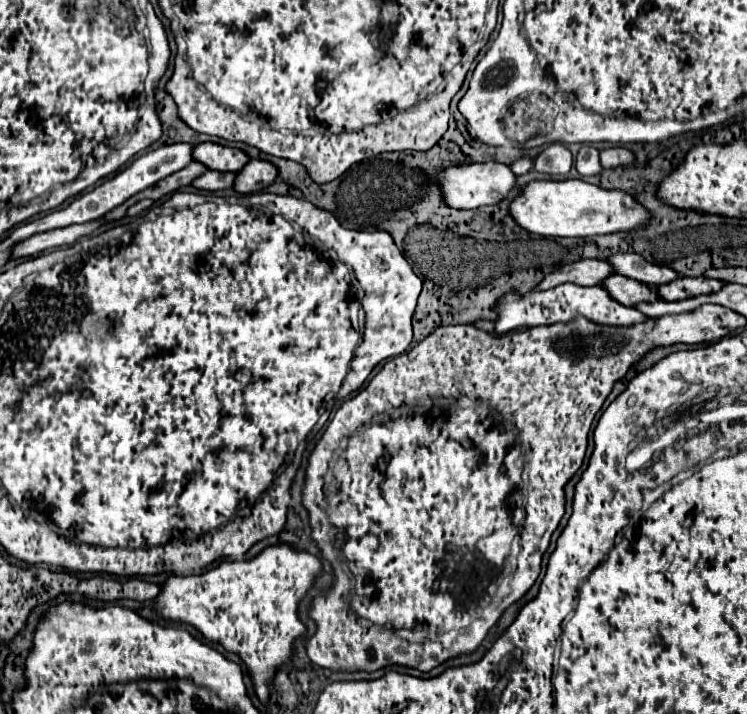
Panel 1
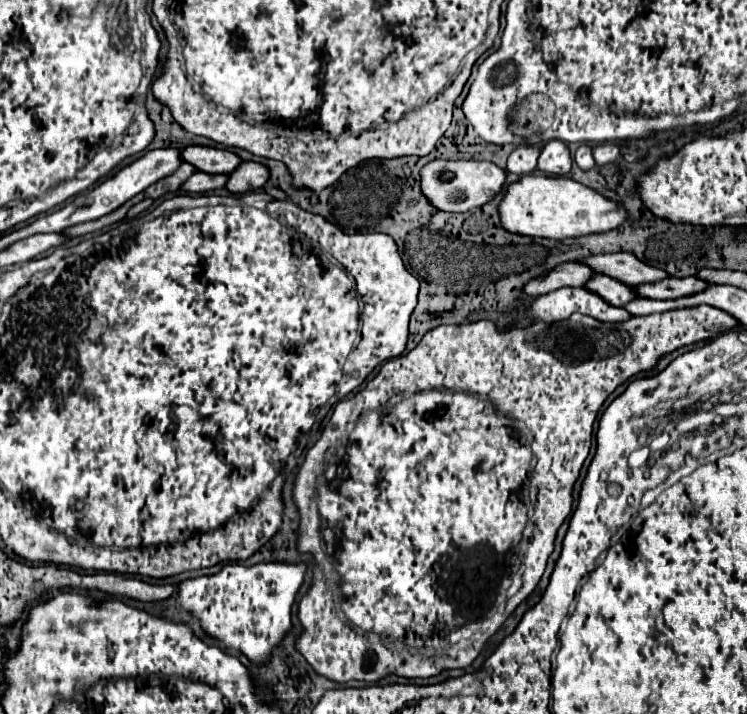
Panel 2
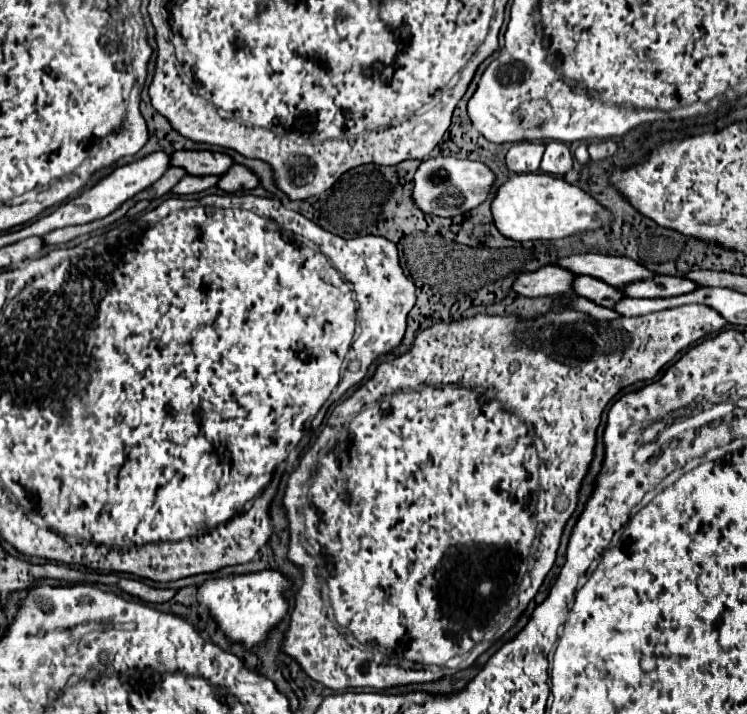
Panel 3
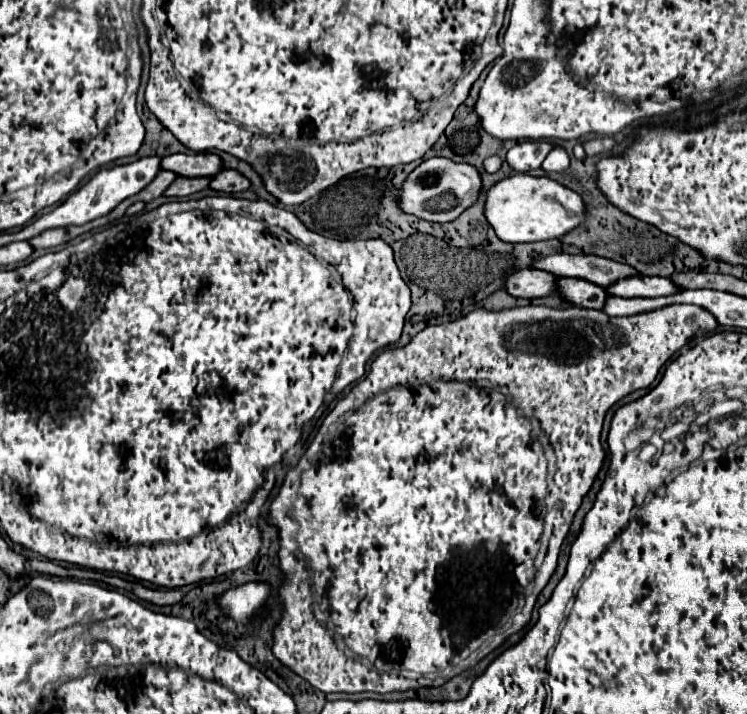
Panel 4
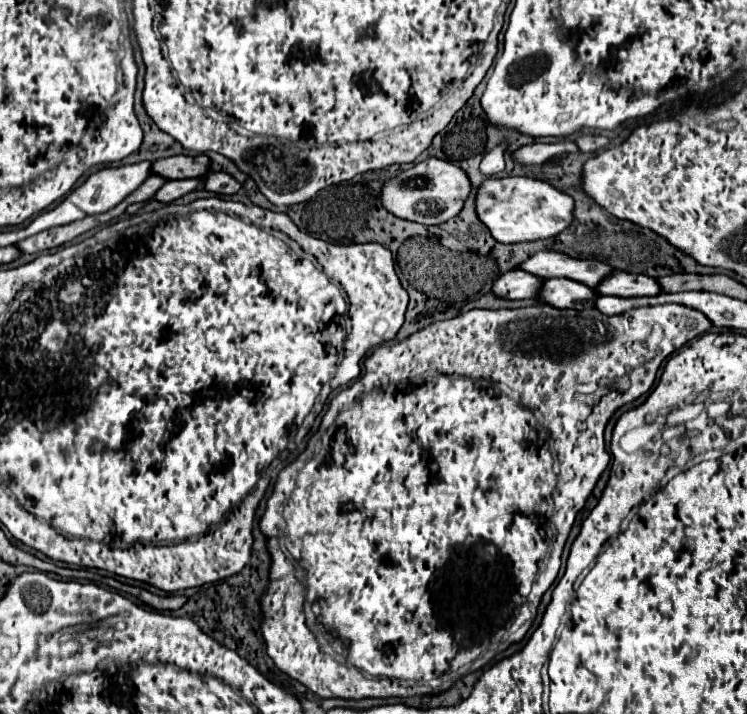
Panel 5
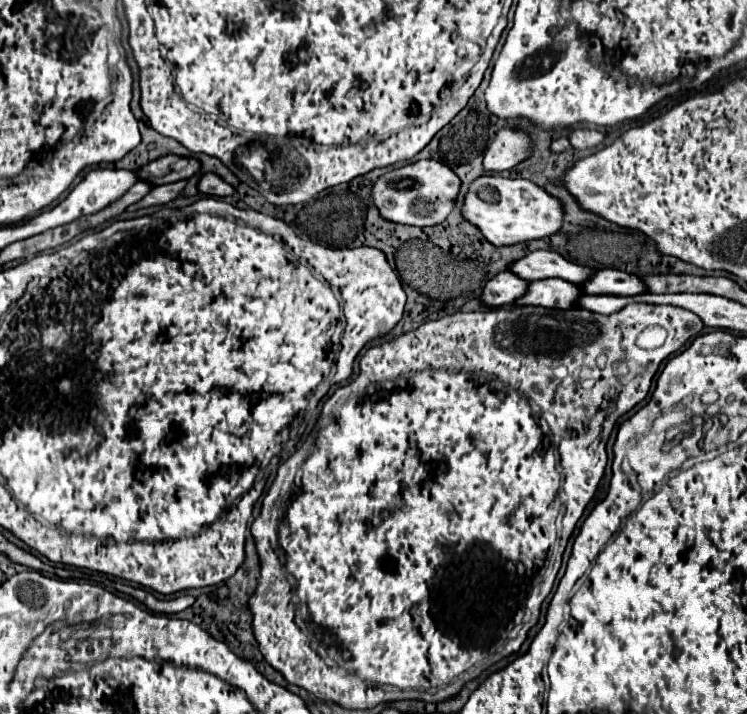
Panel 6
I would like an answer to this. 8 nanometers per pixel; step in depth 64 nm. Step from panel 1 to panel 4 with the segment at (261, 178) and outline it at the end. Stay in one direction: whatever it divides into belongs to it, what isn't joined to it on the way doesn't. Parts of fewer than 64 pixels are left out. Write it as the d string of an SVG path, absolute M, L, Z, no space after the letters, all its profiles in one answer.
M220 170L216 176L212 176L210 180L210 188L216 192L242 192L250 186L250 182L236 170Z

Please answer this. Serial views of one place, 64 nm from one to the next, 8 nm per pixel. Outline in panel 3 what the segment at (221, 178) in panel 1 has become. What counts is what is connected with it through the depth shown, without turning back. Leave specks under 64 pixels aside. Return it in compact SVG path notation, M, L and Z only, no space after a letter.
M184 176L174 188L172 194L178 196L188 196L188 194L196 194L202 190L208 190L212 186L216 186L218 176Z

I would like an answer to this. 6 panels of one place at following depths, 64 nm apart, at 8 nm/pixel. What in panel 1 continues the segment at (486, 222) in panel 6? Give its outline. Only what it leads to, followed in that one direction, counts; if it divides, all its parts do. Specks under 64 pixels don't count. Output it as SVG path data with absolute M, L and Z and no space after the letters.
M532 180L522 188L518 196L514 196L514 200L508 204L508 212L522 230L554 238L626 232L644 226L648 220L646 208L626 192L594 188L594 184L584 180Z

